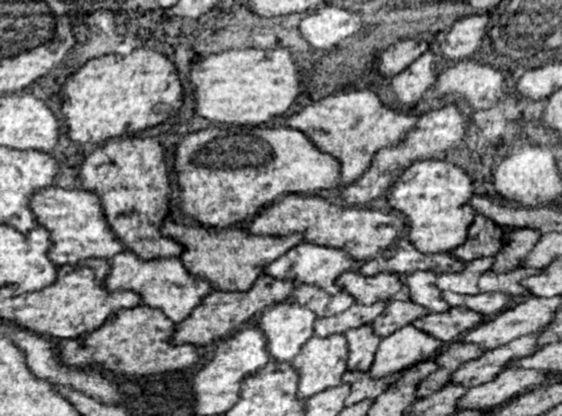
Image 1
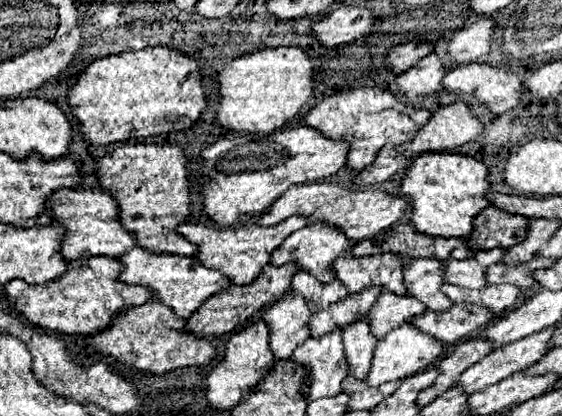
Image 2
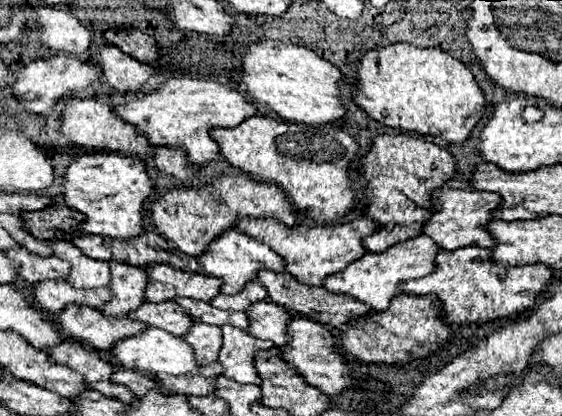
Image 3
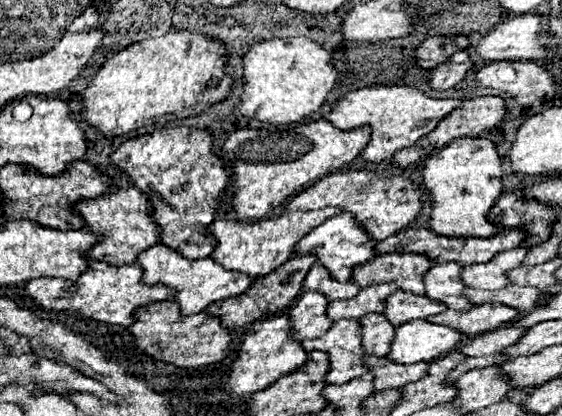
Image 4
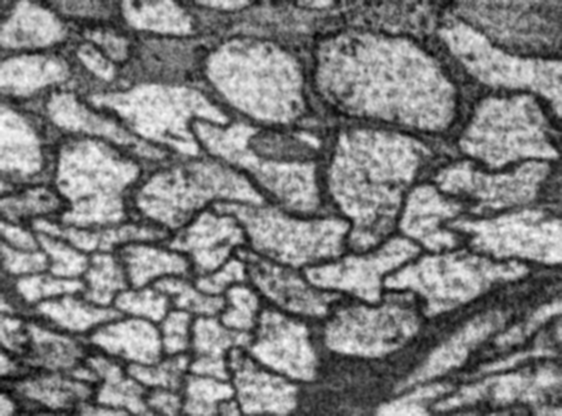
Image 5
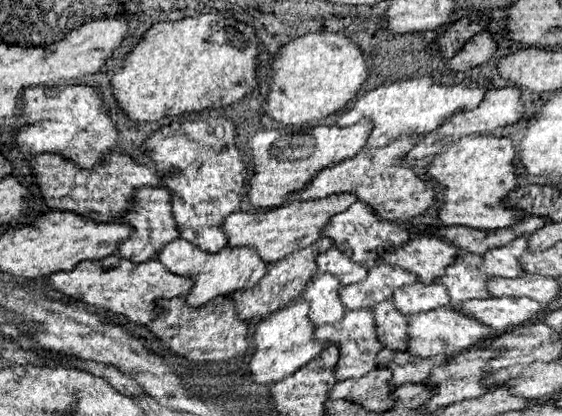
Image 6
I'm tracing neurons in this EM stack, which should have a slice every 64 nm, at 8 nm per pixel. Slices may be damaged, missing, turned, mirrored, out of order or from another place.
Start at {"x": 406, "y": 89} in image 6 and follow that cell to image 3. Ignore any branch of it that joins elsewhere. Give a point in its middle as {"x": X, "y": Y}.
{"x": 179, "y": 114}

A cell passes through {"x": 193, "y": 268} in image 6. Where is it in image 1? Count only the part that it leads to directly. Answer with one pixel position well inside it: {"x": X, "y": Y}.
{"x": 168, "y": 285}

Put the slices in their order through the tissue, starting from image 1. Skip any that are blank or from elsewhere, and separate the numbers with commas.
1, 2, 3, 4, 5, 6

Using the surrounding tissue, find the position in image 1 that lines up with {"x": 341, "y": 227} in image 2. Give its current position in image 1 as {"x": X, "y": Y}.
{"x": 351, "y": 241}

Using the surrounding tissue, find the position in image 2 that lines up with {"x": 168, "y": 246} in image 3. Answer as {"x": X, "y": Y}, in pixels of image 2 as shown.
{"x": 393, "y": 230}

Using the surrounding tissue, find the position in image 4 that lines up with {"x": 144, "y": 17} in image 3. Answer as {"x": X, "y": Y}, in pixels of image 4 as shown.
{"x": 414, "y": 29}

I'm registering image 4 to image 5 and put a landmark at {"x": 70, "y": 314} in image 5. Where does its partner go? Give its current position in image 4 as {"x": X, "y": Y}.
{"x": 492, "y": 316}

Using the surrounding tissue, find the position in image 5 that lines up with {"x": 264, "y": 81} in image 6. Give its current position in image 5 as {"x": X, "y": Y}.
{"x": 295, "y": 83}

